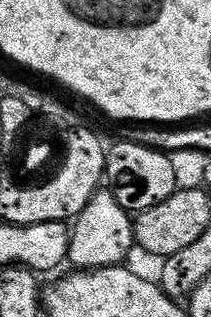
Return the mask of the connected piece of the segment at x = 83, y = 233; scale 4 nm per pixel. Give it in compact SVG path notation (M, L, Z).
M99 187L91 195L91 199L87 199L83 211L72 218L69 225L67 261L77 271L119 265L126 260L129 248L132 250L134 245L133 217L130 210L124 209L107 187Z

